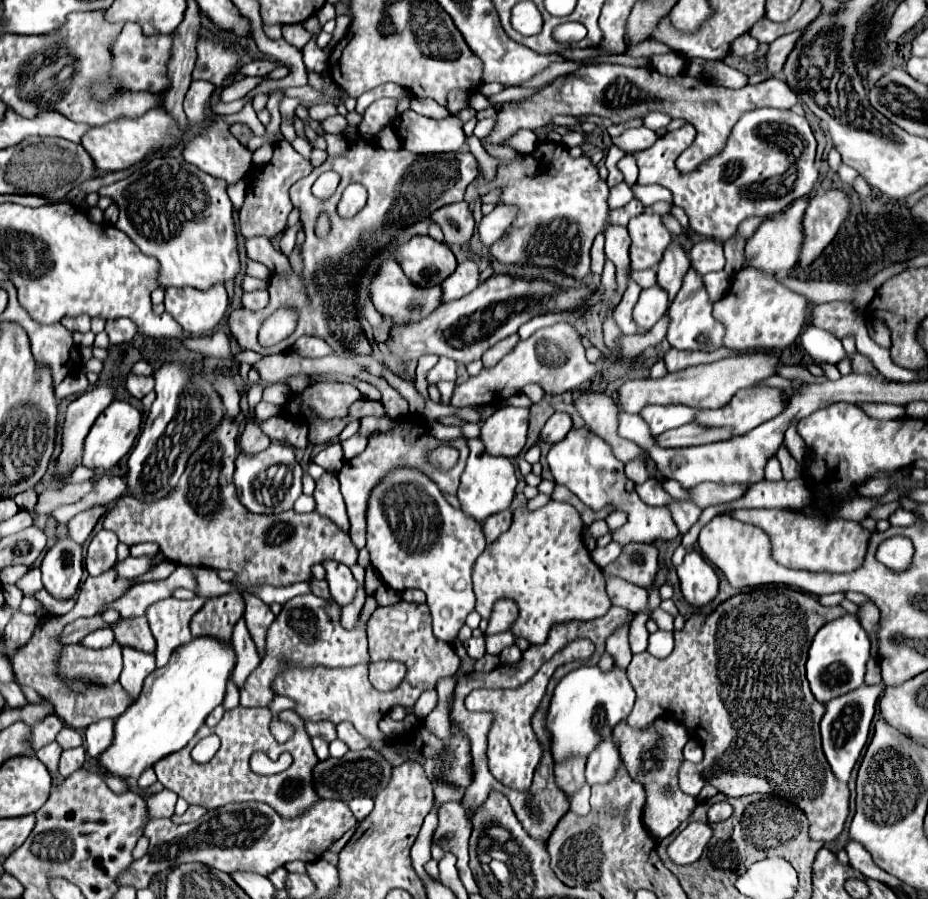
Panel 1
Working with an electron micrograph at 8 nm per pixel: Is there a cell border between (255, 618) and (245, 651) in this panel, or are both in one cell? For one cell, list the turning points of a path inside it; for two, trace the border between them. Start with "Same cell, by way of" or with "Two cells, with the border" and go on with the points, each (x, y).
Two cells, with the border (243, 618), (261, 658)

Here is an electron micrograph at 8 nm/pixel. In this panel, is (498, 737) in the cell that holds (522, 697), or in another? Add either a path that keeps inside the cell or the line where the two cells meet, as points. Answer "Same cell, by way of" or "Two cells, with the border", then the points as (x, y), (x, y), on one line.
Same cell, by way of (506, 708)

